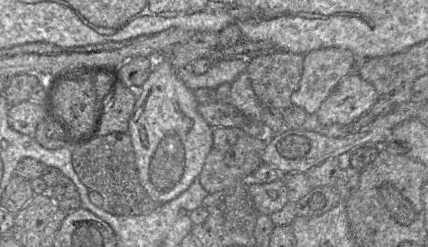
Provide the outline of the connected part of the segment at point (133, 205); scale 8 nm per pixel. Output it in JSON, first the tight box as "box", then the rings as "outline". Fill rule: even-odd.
{"box":[72,132,160,215],"outline":[[[113,132],[74,147],[72,164],[78,178],[88,190],[101,195],[101,208],[112,215],[147,215],[160,206],[150,198],[140,182],[134,148],[128,132]]]}

